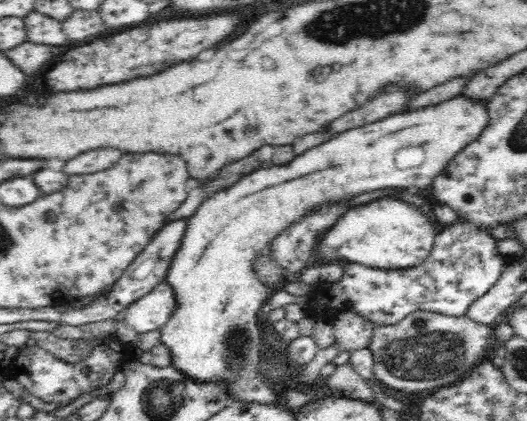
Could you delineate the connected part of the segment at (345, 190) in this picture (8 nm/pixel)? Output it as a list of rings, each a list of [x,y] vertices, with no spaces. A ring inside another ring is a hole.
[[[454,97],[432,107],[390,115],[366,127],[340,133],[328,143],[298,155],[284,167],[258,169],[234,186],[220,189],[204,199],[196,213],[187,220],[184,237],[171,259],[166,277],[175,291],[177,304],[168,323],[161,329],[161,342],[171,351],[173,366],[198,382],[223,381],[233,399],[262,404],[278,403],[277,391],[258,378],[263,320],[260,308],[268,303],[268,287],[258,280],[252,268],[258,253],[268,241],[322,203],[336,203],[346,197],[386,187],[428,187],[434,177],[442,173],[448,161],[466,145],[476,141],[482,129],[490,123],[486,103],[488,101]]]

